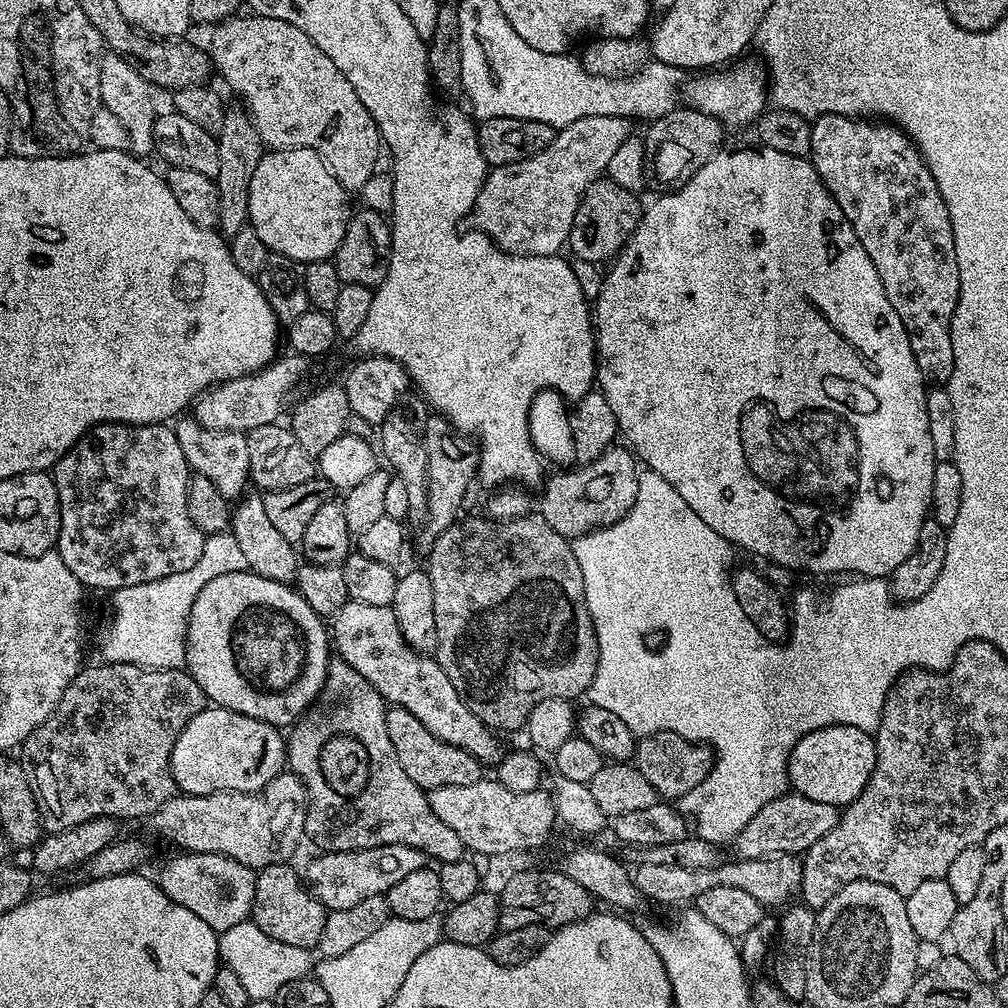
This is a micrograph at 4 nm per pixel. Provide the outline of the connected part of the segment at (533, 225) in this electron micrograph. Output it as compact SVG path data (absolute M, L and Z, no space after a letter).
M587 116L586 118L578 118L578 122L570 122L565 128L559 129L554 138L554 142L550 142L550 146L546 146L546 150L542 150L538 154L534 154L530 158L526 158L522 162L514 162L507 164L501 168L492 168L489 171L487 179L484 180L482 190L479 191L478 198L475 200L475 206L472 211L473 224L479 231L495 242L504 252L513 252L516 256L555 256L563 249L568 242L570 234L570 226L574 226L574 214L578 210L580 200L584 197L584 192L595 180L601 179L607 173L610 166L610 158L614 156L618 146L622 146L622 142L626 142L626 138L633 135L634 128L631 123L623 116Z

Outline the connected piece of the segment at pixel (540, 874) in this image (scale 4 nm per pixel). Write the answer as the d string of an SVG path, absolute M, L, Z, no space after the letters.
M528 868L525 872L516 872L505 882L504 889L499 889L501 929L518 930L522 926L546 924L555 930L562 924L572 924L592 915L593 896L583 886L578 886L574 878L552 868Z

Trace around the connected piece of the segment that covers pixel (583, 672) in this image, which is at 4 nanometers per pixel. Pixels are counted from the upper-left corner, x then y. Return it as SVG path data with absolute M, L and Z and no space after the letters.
M529 514L513 520L493 520L481 516L476 516L473 520L457 519L456 523L449 526L437 538L434 546L426 552L428 556L426 571L430 578L430 586L434 586L434 626L438 626L438 642L434 658L442 666L442 670L446 670L446 678L454 682L454 690L458 690L462 702L466 702L468 709L486 727L503 734L503 732L516 732L519 728L521 731L527 725L530 710L534 710L534 706L538 706L538 702L546 698L575 701L576 696L583 697L596 673L598 646L596 631L584 597L582 570L578 566L578 558L574 554L569 537L558 534L558 530L549 526L539 514Z

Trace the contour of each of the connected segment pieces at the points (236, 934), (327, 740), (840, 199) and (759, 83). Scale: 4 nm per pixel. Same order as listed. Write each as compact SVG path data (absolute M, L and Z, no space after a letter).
M251 920L219 933L219 950L221 961L238 974L251 1000L273 999L286 982L305 979L314 962L309 949L278 942L264 934Z
M339 658L328 661L328 676L324 679L323 695L333 696L336 705L324 708L317 716L308 714L291 729L286 740L286 764L306 786L308 809L306 810L305 837L317 844L321 853L353 852L374 846L401 844L436 859L440 864L454 862L465 855L466 849L458 833L446 826L431 810L428 792L410 782L406 770L398 763L390 734L386 734L386 701L362 679L358 673Z
M818 116L811 121L810 159L818 170L826 190L842 206L842 214L850 222L854 234L858 234L858 242L862 242L862 250L870 254L870 262L874 262L874 270L878 270L878 278L882 278L882 286L886 290L886 298L890 298L890 306L898 310L898 318L902 318L902 326L910 338L910 350L914 354L914 362L918 362L918 370L922 378L932 386L944 386L954 374L954 342L952 341L952 315L958 306L960 283L958 282L958 258L954 254L954 230L950 222L950 214L946 210L946 202L938 190L938 182L934 182L934 174L924 165L924 157L915 142L904 133L904 129L888 122L873 122L868 118L854 116Z
M737 59L723 70L708 70L695 75L698 77L694 80L689 79L682 88L683 103L687 107L697 108L702 114L710 114L729 129L748 123L751 125L759 120L770 100L770 81L765 65L759 59L748 59Z

